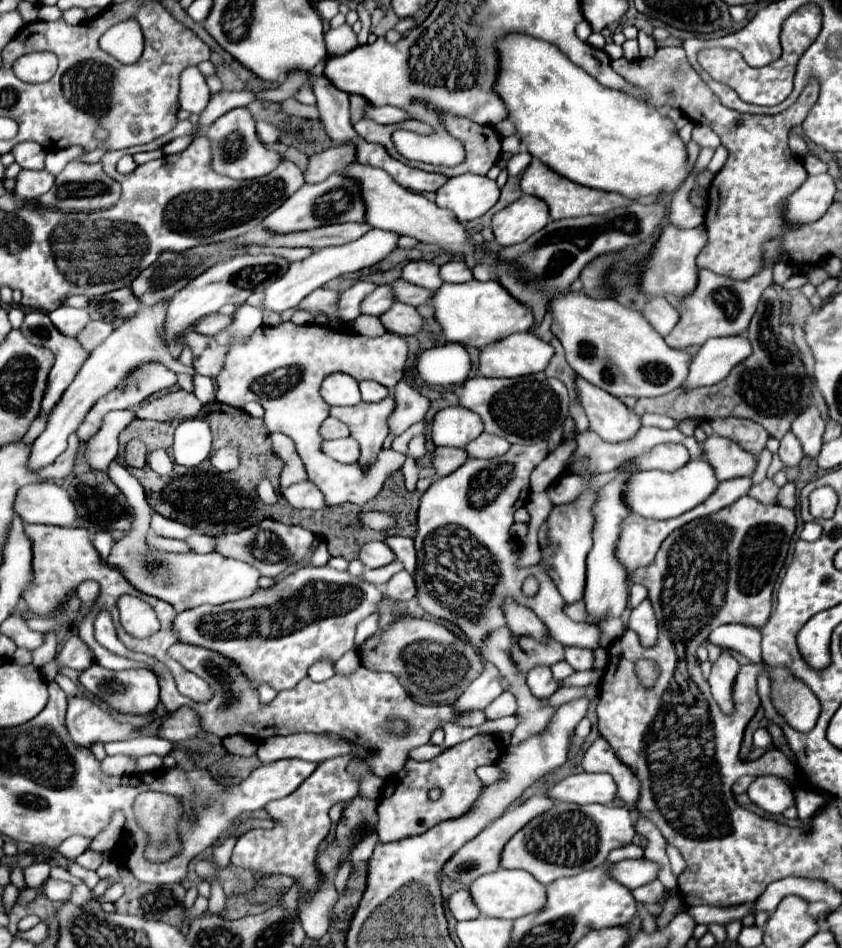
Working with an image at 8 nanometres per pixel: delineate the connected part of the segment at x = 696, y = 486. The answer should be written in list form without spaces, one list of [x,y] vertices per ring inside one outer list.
[[[691,459],[687,467],[681,467],[679,471],[671,471],[671,473],[659,469],[637,471],[631,477],[631,483],[627,483],[627,503],[631,503],[633,513],[639,513],[643,517],[673,519],[701,505],[705,499],[709,499],[715,493],[717,487],[719,487],[719,479],[715,477],[713,467],[703,459]]]

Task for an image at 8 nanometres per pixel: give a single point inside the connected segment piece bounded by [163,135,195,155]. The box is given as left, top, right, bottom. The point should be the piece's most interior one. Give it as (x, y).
(180, 143)

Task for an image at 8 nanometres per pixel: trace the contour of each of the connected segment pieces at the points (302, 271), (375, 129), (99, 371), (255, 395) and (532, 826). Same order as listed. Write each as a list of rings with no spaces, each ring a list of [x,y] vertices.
[[[371,229],[367,235],[363,235],[361,239],[353,241],[349,245],[319,249],[319,251],[311,253],[309,257],[291,263],[291,267],[285,271],[285,275],[279,277],[275,283],[271,283],[269,289],[265,289],[265,307],[273,309],[273,311],[279,311],[279,313],[285,311],[285,309],[297,307],[309,293],[319,289],[327,281],[343,277],[347,273],[361,271],[365,267],[373,267],[379,261],[387,259],[397,249],[397,241],[399,241],[399,235],[395,232]]]
[[[363,121],[363,123],[357,123],[357,125],[355,125],[355,131],[357,131],[357,135],[363,137],[365,141],[383,145],[383,147],[389,151],[389,155],[393,155],[395,159],[407,163],[407,159],[397,153],[395,145],[393,145],[393,141],[391,141],[391,133],[395,131],[395,125],[379,125],[379,123],[375,123],[375,121]]]
[[[159,301],[155,307],[141,309],[137,317],[123,323],[95,351],[91,351],[87,361],[75,375],[73,383],[65,389],[59,403],[51,411],[45,431],[33,441],[31,455],[27,461],[29,471],[39,471],[39,469],[51,465],[67,449],[67,437],[77,431],[77,427],[89,413],[89,409],[97,403],[97,399],[101,399],[103,395],[113,391],[123,381],[123,375],[127,375],[127,371],[131,371],[131,367],[135,367],[135,363],[141,363],[143,359],[159,359],[159,363],[175,373],[186,373],[191,376],[195,374],[193,367],[183,365],[178,359],[173,359],[169,355],[169,351],[163,351],[163,347],[159,347],[159,327],[163,325],[163,313],[167,313],[165,311],[167,305],[169,305],[169,301]]]
[[[291,321],[279,327],[261,325],[251,333],[247,343],[233,343],[225,367],[216,377],[216,399],[233,407],[257,401],[265,409],[265,425],[271,433],[285,433],[295,441],[297,453],[305,465],[307,477],[323,491],[327,505],[345,501],[365,505],[373,499],[389,473],[401,469],[406,456],[392,449],[382,449],[375,463],[365,471],[359,462],[343,465],[323,455],[319,425],[329,417],[329,405],[319,395],[321,381],[333,371],[343,371],[358,382],[373,380],[393,387],[403,377],[407,361],[407,343],[401,335],[385,333],[381,337],[365,337],[347,331],[333,331],[323,325],[295,325]]]
[[[555,803],[553,809],[535,817],[527,827],[511,837],[503,849],[501,867],[525,869],[539,883],[549,885],[559,877],[571,877],[601,865],[611,849],[629,845],[633,835],[635,825],[625,807]]]

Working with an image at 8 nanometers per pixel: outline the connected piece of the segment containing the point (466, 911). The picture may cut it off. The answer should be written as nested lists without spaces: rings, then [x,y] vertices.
[[[461,889],[461,891],[451,895],[449,909],[451,909],[451,913],[453,913],[453,917],[457,921],[467,921],[467,919],[481,917],[481,913],[479,913],[477,905],[473,903],[473,897],[471,897],[471,893],[467,889]]]

